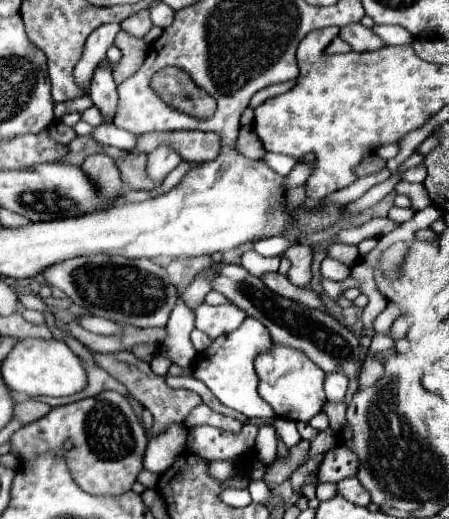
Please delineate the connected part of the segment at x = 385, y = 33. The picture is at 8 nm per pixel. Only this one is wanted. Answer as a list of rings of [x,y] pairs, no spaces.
[[[372,26],[372,30],[386,42],[386,44],[410,44],[414,36],[402,26]]]

